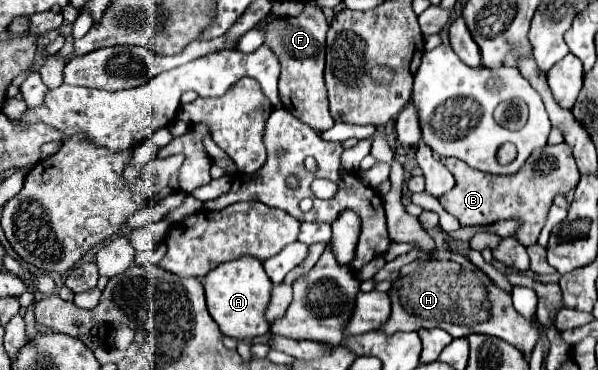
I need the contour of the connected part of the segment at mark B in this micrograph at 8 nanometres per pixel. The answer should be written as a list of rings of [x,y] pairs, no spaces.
[[[567,144],[545,146],[539,158],[535,152],[533,158],[527,158],[527,162],[519,168],[519,172],[509,176],[479,172],[457,158],[447,158],[445,166],[455,176],[455,188],[439,198],[441,206],[451,216],[455,216],[461,226],[473,226],[473,224],[485,226],[499,220],[517,220],[521,226],[517,228],[513,238],[519,240],[523,246],[537,242],[537,236],[543,228],[543,222],[549,206],[553,204],[553,198],[559,194],[565,196],[579,182],[579,170],[571,154],[571,148]]]

